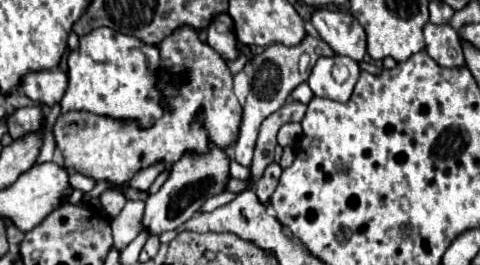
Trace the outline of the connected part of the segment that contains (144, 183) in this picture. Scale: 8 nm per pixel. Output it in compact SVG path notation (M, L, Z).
M156 162L156 164L152 164L152 166L148 166L148 168L140 170L140 172L136 172L134 178L130 180L130 186L136 188L136 190L148 190L152 186L152 182L158 178L158 174L164 172L164 168L166 168L164 162Z

